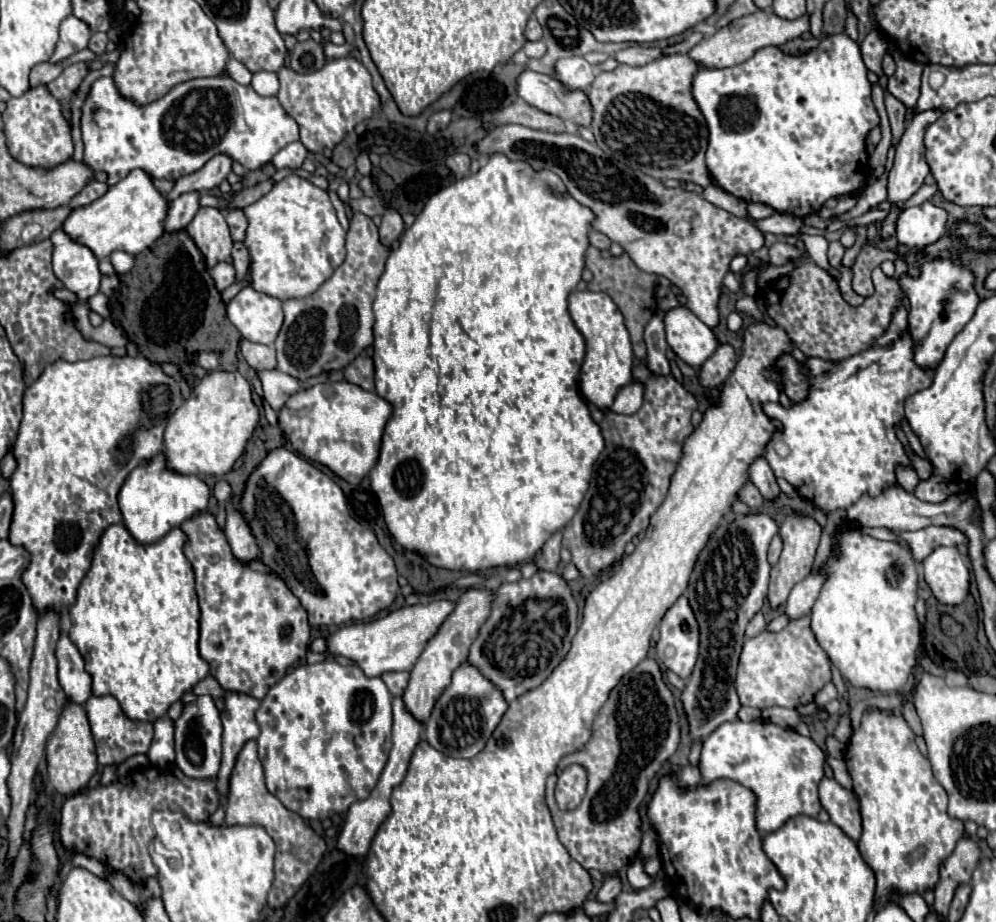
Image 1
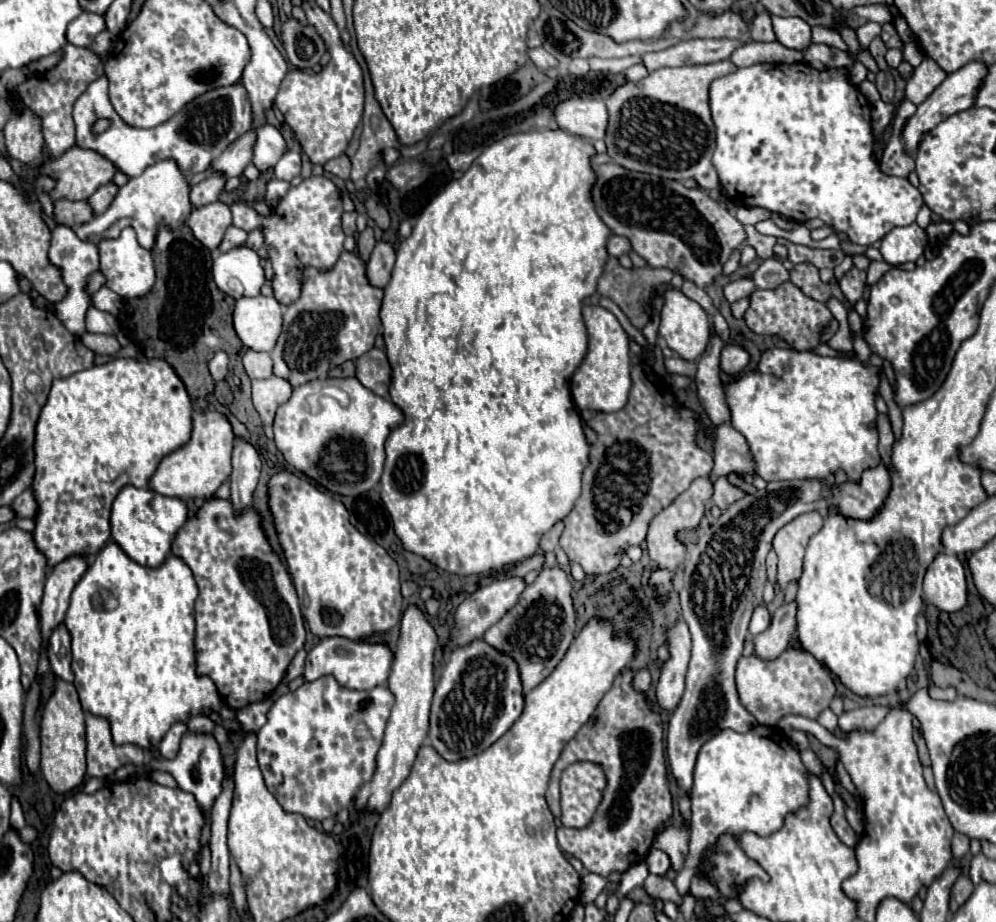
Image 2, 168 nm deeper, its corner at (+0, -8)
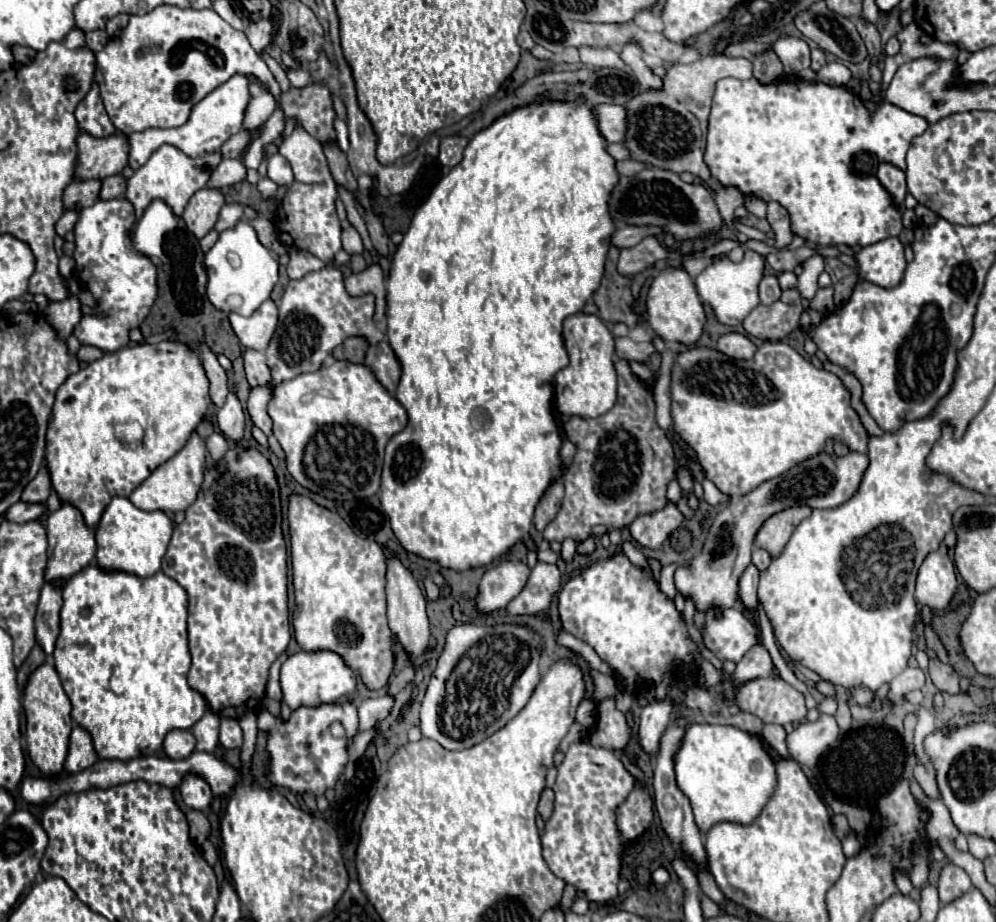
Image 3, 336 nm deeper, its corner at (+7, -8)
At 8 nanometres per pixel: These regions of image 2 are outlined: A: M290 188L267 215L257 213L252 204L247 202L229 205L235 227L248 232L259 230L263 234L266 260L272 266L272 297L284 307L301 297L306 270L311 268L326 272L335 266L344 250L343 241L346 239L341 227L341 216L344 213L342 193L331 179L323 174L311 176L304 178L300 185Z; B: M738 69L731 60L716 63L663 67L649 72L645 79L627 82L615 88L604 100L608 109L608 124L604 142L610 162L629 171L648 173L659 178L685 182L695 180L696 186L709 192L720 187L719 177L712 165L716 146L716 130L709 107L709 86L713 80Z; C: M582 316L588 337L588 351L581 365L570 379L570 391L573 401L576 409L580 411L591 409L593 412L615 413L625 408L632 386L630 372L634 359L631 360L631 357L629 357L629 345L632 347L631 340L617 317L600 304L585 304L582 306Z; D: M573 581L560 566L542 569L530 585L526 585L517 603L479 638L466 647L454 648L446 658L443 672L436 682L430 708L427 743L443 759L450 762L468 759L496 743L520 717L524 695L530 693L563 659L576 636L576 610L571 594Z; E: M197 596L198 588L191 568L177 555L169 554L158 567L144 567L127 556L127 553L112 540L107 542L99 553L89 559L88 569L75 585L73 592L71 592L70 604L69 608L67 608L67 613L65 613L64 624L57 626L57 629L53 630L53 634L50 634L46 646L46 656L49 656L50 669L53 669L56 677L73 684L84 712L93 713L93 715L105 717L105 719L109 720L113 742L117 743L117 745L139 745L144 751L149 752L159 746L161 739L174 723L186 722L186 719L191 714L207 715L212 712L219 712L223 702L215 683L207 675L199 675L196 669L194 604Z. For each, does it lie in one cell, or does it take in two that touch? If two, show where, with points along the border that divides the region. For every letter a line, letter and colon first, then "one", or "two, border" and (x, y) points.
A: one
B: one
C: one
D: two, border (482, 640), (499, 652), (509, 655), (516, 663), (521, 683), (521, 694), (523, 696)
E: two, border (64, 624), (68, 630), (71, 643), (70, 666), (73, 673), (72, 683)

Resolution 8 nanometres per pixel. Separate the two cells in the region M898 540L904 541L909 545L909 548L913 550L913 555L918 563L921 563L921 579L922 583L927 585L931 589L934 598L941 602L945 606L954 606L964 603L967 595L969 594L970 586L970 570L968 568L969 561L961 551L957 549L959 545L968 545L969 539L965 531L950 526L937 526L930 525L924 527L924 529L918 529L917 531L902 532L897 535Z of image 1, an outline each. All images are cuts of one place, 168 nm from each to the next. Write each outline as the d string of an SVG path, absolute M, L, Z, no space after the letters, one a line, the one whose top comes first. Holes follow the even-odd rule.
M930 525L917 531L902 532L897 537L898 540L909 545L918 563L922 563L923 559L937 547L968 545L969 543L965 531L945 525Z
M957 546L937 547L921 563L922 583L927 585L931 589L934 598L945 606L964 603L970 591L970 570L968 564L967 557L957 549Z

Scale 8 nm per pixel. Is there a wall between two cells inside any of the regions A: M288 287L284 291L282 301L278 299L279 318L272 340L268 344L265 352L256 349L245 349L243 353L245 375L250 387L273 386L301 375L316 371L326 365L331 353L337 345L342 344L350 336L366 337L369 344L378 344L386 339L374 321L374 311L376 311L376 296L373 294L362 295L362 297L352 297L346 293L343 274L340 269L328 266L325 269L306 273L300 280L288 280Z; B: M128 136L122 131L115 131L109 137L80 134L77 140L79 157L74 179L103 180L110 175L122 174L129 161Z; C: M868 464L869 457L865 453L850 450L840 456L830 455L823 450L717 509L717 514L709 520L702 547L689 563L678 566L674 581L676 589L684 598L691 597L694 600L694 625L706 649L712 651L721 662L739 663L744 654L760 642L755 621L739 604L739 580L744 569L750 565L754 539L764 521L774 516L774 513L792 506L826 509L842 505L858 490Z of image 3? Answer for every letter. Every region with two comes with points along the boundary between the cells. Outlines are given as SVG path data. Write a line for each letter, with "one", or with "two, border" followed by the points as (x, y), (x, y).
A: two, border (265, 352), (267, 367), (273, 383)
B: one
C: two, border (739, 604), (720, 609), (714, 606), (703, 610), (696, 609)

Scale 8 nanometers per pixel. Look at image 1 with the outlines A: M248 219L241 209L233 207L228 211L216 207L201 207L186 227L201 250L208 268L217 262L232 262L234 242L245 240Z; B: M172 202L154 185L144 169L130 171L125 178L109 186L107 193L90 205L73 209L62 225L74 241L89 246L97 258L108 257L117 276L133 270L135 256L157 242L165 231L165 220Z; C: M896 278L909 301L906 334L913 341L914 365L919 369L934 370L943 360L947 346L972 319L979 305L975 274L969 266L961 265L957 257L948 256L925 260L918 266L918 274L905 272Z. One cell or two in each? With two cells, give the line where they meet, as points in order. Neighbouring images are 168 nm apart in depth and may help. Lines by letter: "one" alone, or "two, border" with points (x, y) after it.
A: two, border (225, 211), (226, 225), (233, 242)
B: two, border (107, 256), (113, 250), (124, 250), (134, 256)
C: one

